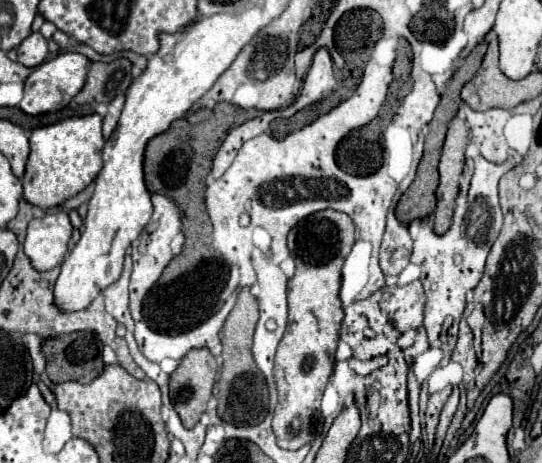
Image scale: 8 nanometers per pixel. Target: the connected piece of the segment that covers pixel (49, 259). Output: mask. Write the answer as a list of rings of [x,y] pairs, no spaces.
[[[64,211],[46,213],[28,223],[24,241],[24,253],[36,271],[50,271],[60,265],[68,251],[68,239],[72,235],[70,219]]]

